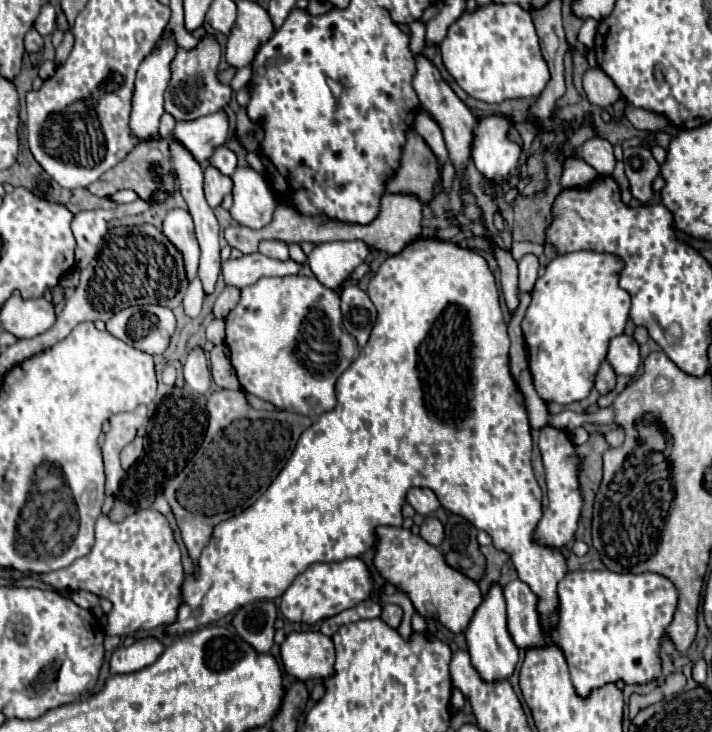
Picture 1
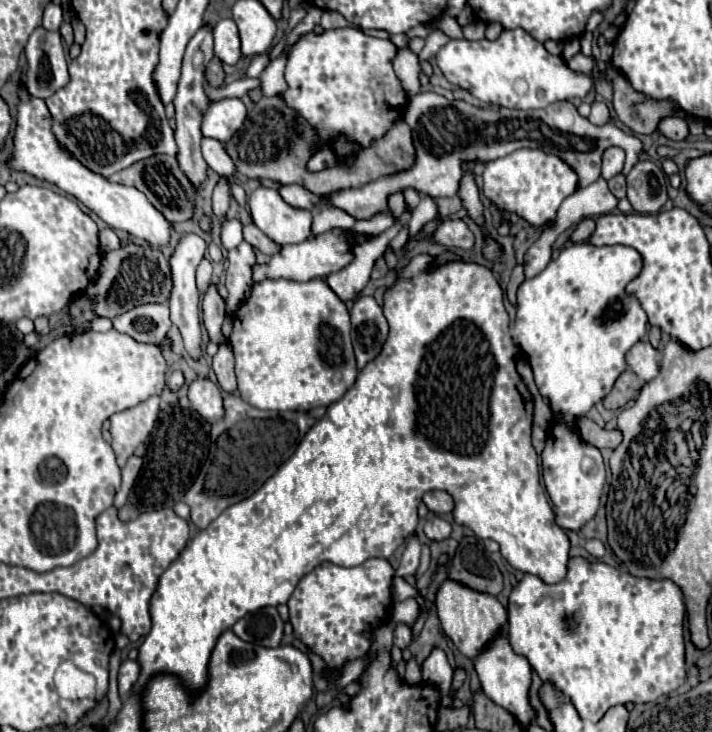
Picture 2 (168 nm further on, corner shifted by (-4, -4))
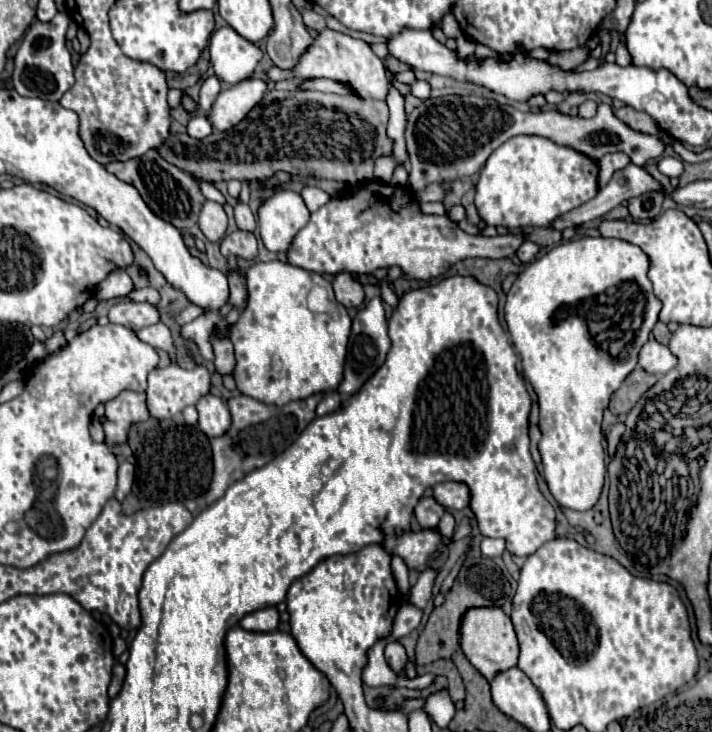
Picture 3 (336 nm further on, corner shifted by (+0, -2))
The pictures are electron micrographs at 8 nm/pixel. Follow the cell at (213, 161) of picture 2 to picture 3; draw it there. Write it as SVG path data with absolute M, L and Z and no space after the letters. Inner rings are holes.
M197 114L195 118L189 120L187 124L187 134L191 138L205 138L211 134L211 122L203 116L203 114Z

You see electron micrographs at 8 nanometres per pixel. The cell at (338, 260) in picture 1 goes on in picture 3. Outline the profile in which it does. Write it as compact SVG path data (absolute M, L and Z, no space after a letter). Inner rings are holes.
M341 272L335 276L333 290L335 290L337 302L341 302L345 308L359 308L365 302L363 286L357 280L353 280L353 276L347 272Z

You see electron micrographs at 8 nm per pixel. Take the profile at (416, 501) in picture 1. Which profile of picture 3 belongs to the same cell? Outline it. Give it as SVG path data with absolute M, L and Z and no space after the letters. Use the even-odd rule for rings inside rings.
M441 482L433 486L435 500L449 510L463 510L469 506L469 488L463 482Z

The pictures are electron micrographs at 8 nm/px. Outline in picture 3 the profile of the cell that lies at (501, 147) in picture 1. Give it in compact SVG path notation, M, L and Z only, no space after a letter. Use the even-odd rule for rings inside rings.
M527 134L513 136L509 142L501 144L483 166L479 182L475 186L475 206L487 226L505 226L509 230L549 228L557 218L597 196L597 172L599 166L593 158L569 146L557 146L555 142L549 142L549 138L537 138Z

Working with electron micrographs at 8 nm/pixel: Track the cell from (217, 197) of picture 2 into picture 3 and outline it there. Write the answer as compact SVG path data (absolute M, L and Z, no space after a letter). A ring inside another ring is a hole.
M205 202L199 214L199 228L209 242L221 242L227 230L227 214L221 204Z

